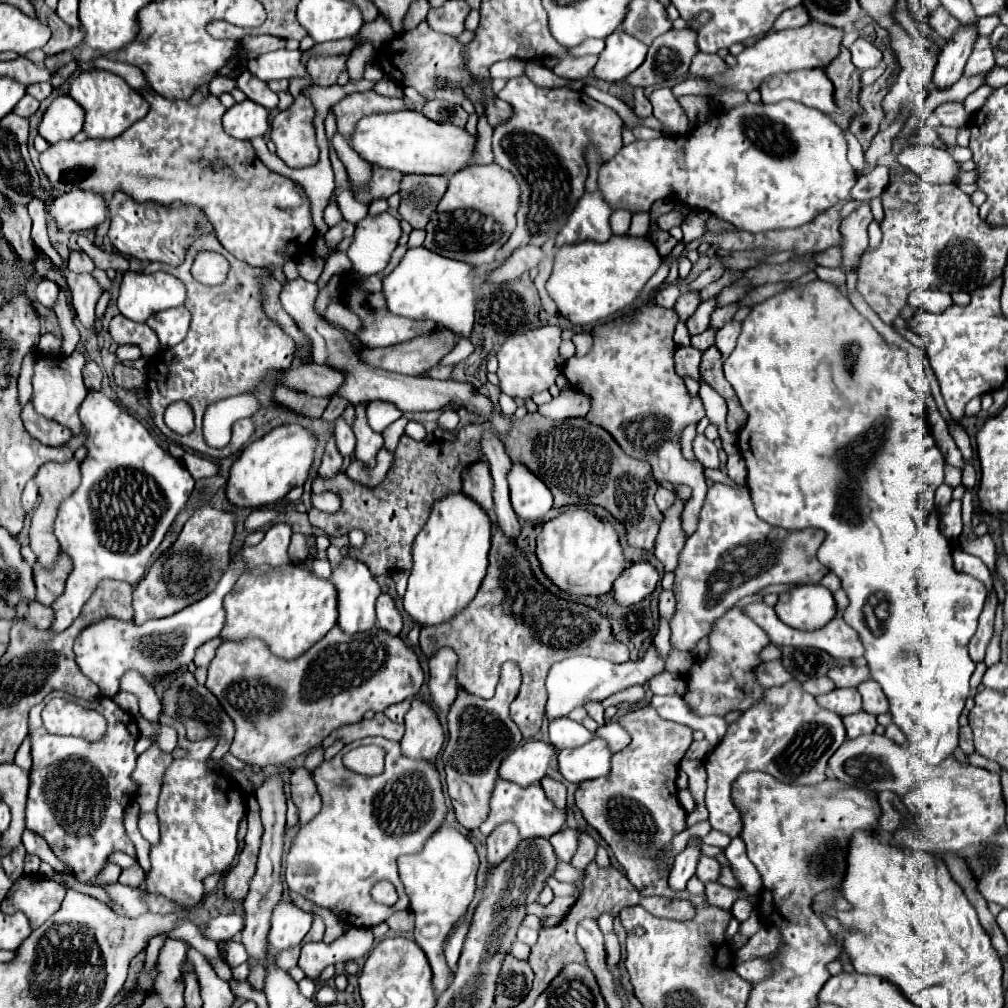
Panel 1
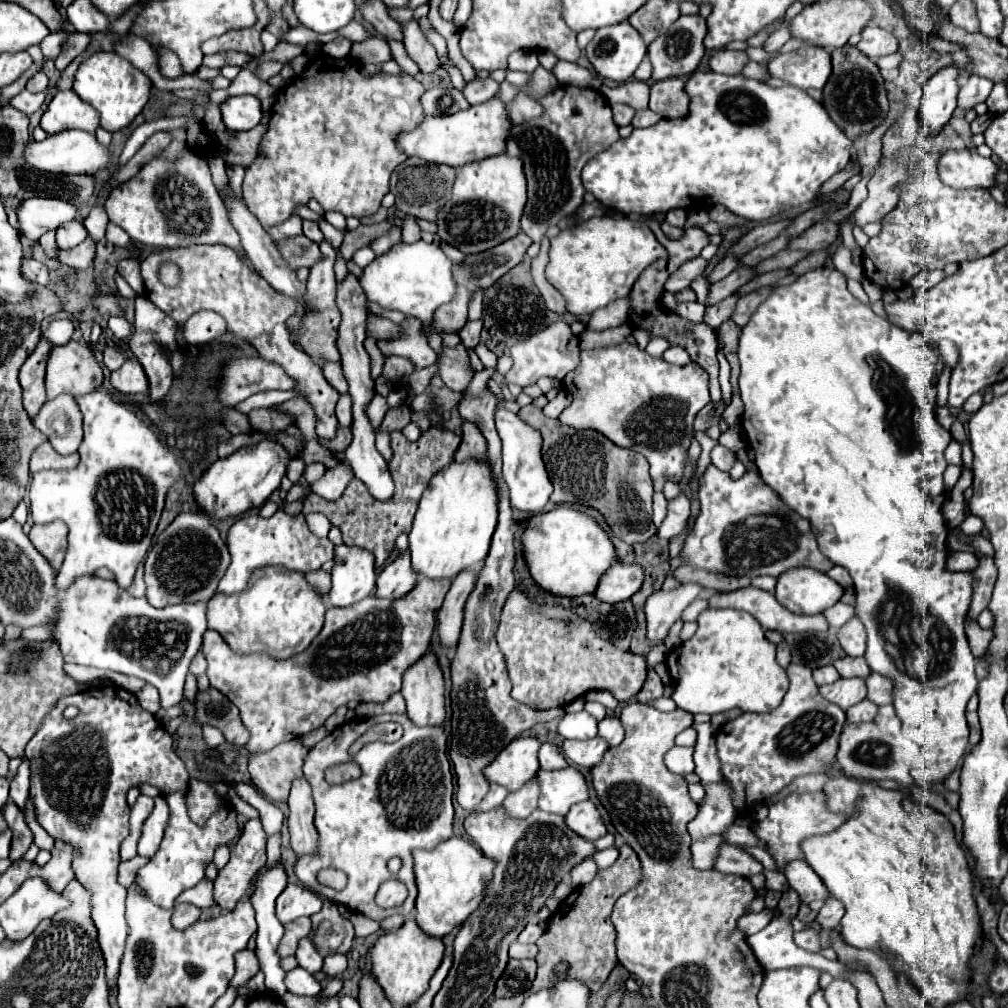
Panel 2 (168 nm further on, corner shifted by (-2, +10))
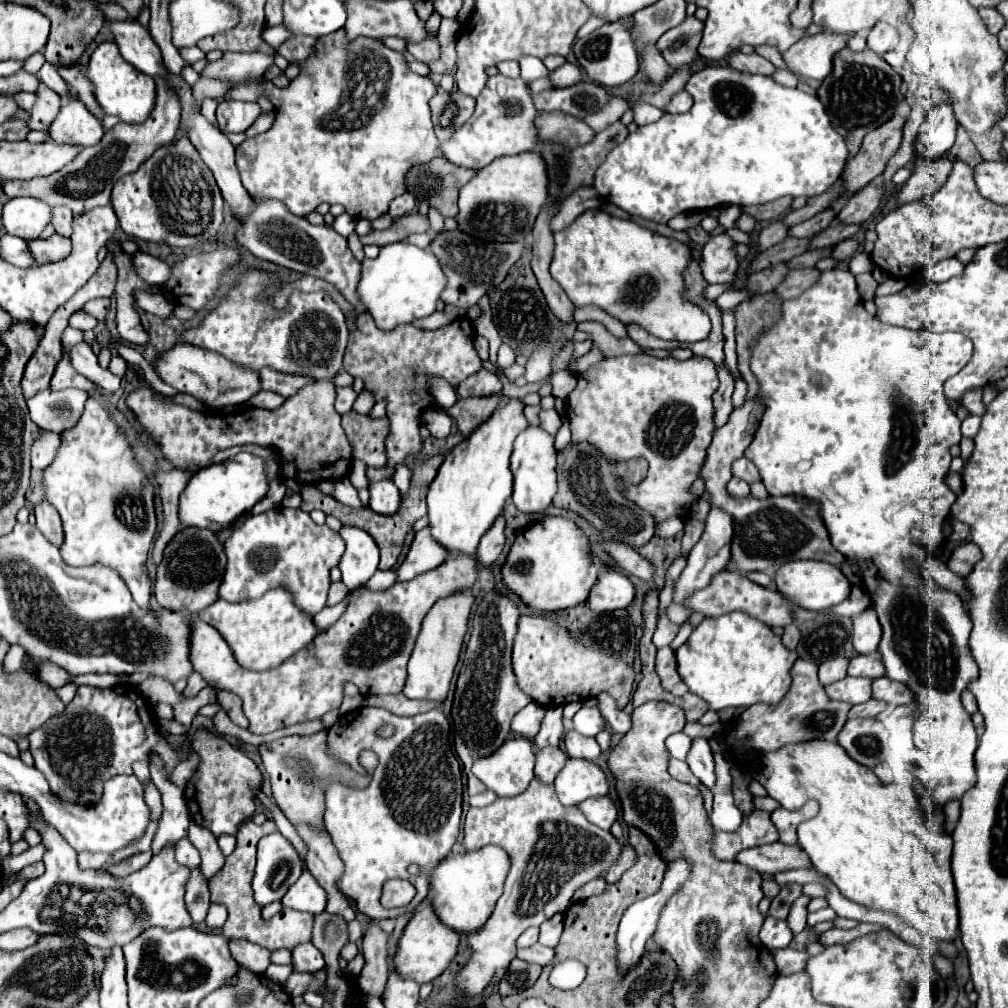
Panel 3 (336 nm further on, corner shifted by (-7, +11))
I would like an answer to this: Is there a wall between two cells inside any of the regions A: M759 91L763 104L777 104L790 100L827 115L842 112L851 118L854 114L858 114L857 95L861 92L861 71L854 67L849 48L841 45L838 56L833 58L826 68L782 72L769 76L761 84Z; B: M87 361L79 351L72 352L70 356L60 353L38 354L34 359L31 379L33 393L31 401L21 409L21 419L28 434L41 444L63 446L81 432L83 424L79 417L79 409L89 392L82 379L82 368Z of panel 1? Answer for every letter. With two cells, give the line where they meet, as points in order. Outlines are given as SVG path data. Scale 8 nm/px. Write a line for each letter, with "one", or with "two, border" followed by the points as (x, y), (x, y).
A: two, border (823, 68), (824, 74), (834, 88), (833, 99), (840, 111)
B: two, border (30, 402), (32, 408), (38, 414), (63, 424), (70, 430), (73, 436)

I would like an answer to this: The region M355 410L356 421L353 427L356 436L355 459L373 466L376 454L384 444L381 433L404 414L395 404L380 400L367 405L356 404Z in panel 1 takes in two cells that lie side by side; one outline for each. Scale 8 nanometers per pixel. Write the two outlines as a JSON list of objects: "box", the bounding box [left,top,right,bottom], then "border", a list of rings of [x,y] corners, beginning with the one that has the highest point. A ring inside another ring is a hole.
[{"box":[365,400,403,433],"border":[[[376,400],[366,405],[365,408],[368,425],[375,432],[382,433],[390,424],[402,417],[403,412],[395,404]]]},{"box":[353,404,384,466],"border":[[[356,404],[356,421],[353,431],[356,436],[355,459],[368,466],[375,463],[376,454],[383,448],[384,439],[381,433],[375,432],[368,425],[365,413],[366,405]]]}]

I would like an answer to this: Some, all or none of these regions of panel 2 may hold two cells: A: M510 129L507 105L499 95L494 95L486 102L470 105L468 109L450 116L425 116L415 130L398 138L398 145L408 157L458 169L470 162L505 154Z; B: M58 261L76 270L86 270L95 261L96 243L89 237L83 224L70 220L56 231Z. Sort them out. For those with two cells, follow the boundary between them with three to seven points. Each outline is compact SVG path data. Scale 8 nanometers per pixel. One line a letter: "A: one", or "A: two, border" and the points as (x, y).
A: one
B: two, border (88, 237), (78, 245), (66, 248), (58, 247)

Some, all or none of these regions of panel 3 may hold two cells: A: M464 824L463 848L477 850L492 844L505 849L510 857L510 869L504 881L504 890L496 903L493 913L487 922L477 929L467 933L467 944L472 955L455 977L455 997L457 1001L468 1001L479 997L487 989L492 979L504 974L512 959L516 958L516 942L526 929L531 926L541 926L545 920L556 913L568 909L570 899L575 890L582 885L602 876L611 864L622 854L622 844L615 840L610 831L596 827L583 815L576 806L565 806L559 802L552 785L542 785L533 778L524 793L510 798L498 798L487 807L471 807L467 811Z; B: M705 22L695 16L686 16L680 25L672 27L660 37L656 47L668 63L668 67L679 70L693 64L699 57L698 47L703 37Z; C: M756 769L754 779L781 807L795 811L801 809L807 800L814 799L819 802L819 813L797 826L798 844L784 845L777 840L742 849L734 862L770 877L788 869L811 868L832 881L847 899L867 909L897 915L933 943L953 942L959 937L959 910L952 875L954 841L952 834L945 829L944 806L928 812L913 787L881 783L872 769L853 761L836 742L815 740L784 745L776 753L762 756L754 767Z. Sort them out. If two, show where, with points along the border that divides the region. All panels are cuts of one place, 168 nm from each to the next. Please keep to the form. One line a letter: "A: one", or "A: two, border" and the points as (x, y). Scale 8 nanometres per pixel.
A: one
B: one
C: two, border (798, 844), (808, 856), (811, 867)

